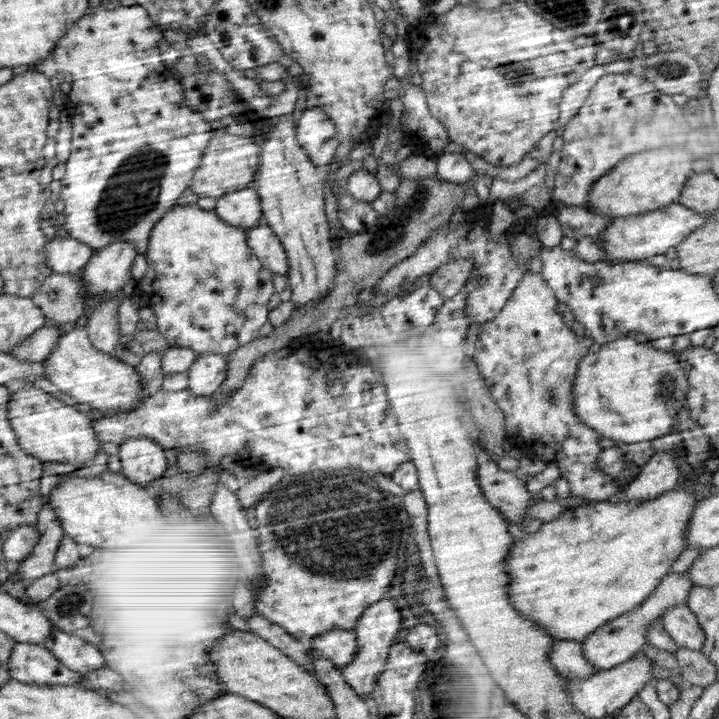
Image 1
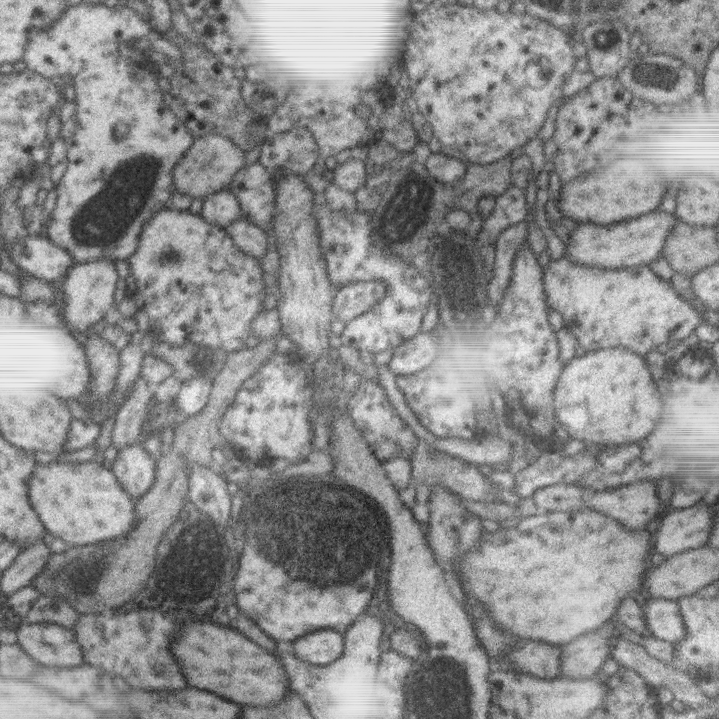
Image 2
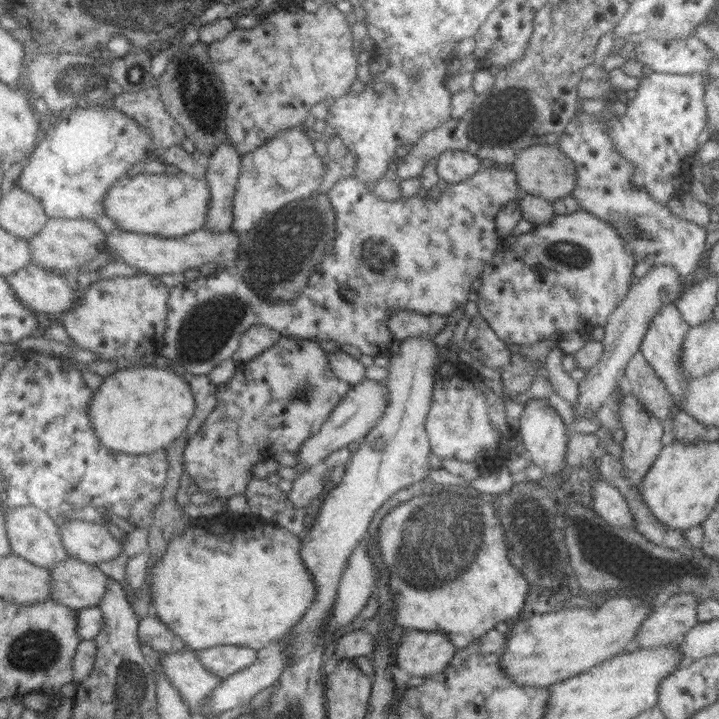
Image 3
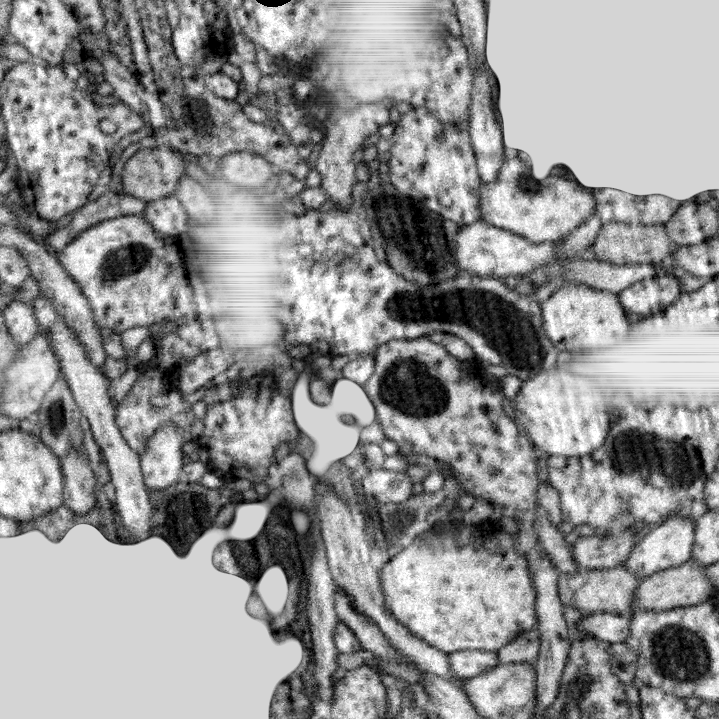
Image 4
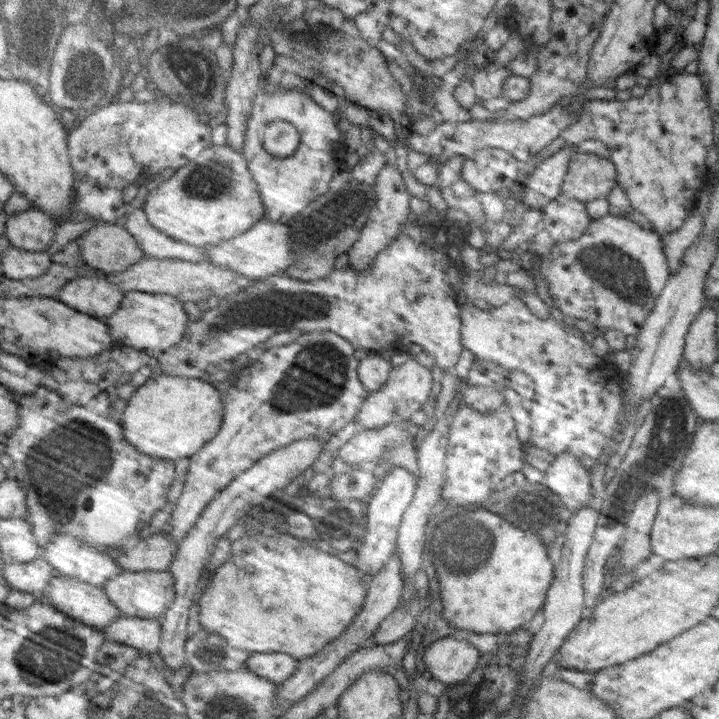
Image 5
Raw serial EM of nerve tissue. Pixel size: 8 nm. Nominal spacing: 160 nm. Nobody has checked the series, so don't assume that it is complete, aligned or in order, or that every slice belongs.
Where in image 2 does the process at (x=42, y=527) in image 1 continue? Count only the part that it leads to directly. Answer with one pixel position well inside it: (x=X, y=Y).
(x=30, y=564)

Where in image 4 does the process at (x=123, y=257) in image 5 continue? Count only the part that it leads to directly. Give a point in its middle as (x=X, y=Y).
(x=620, y=244)

